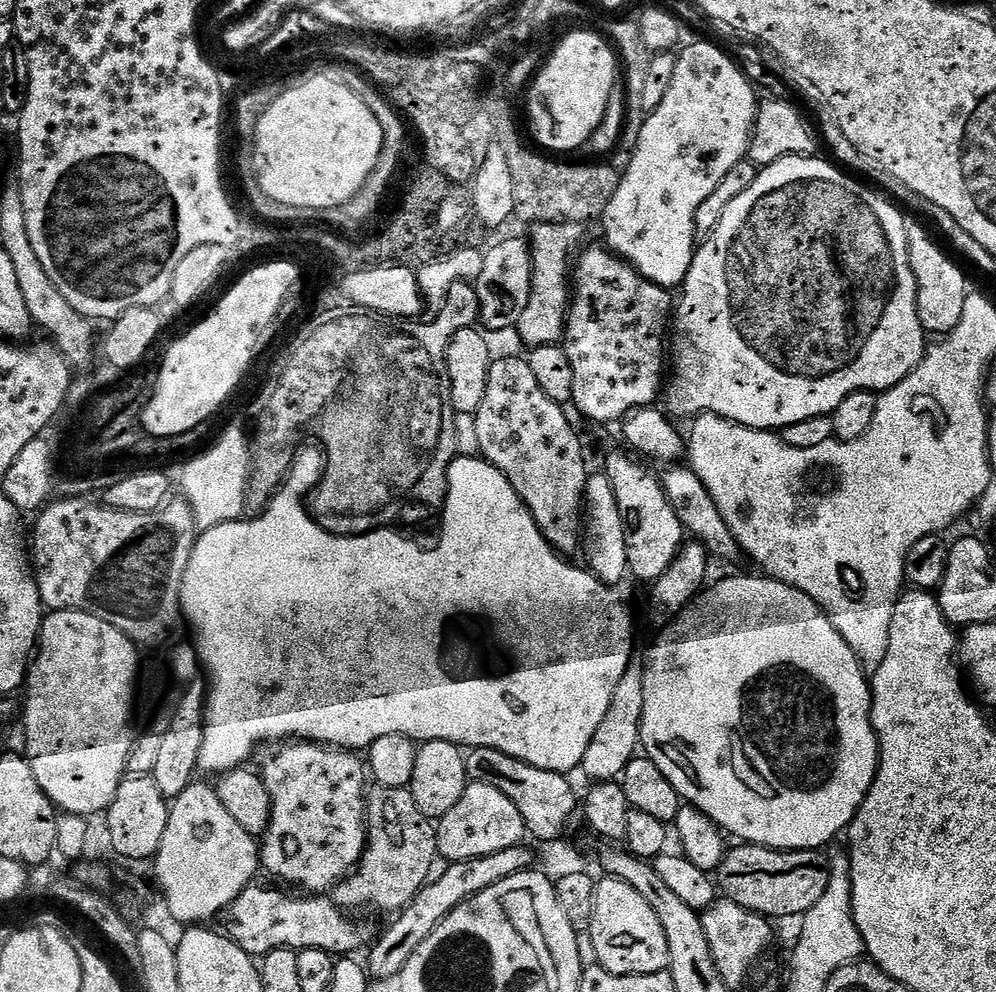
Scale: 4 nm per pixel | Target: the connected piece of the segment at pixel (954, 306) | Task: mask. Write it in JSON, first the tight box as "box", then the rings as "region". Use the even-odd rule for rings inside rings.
{"box":[906,223,970,334],"region":[[[909,223],[906,228],[908,234],[906,255],[910,270],[916,279],[920,324],[928,334],[932,332],[951,334],[955,332],[960,319],[964,316],[964,307],[970,295],[968,280],[964,277],[963,270],[928,237],[929,229],[923,223],[920,224]]]}

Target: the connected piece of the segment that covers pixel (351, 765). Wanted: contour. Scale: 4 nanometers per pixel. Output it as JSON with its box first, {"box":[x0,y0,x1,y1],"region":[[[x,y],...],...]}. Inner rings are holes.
{"box":[262,742,370,894],"region":[[[288,742],[277,748],[262,769],[272,803],[272,819],[262,837],[263,867],[288,884],[301,884],[305,893],[328,894],[359,869],[368,846],[370,776],[365,761],[355,751],[333,750],[315,742]]]}

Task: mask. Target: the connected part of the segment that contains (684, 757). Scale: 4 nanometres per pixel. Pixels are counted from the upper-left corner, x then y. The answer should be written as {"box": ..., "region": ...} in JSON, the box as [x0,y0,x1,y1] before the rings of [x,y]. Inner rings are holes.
{"box":[640,574,880,852],"region":[[[755,574],[755,575],[756,575],[756,576],[732,576],[732,577],[730,577],[730,578],[729,578],[729,580],[724,580],[724,581],[722,581],[722,582],[721,582],[721,584],[716,584],[716,585],[714,585],[714,586],[713,586],[713,588],[712,588],[712,589],[710,589],[710,588],[711,588],[711,587],[709,587],[709,588],[708,588],[708,589],[707,589],[707,591],[705,591],[705,592],[704,592],[704,593],[703,593],[703,595],[701,595],[701,596],[700,596],[700,597],[699,597],[699,599],[697,599],[697,600],[696,600],[696,601],[695,601],[695,602],[693,602],[693,603],[691,603],[691,604],[690,604],[690,605],[688,605],[688,607],[687,607],[687,608],[686,608],[686,609],[684,609],[684,611],[683,611],[683,612],[681,612],[681,613],[680,613],[680,615],[678,615],[678,616],[676,616],[676,617],[675,617],[675,619],[673,619],[673,620],[672,620],[672,621],[671,621],[671,623],[669,623],[669,624],[668,624],[668,625],[667,625],[667,627],[666,627],[666,628],[664,628],[664,629],[663,629],[663,631],[661,631],[661,632],[660,632],[660,633],[659,633],[659,635],[658,635],[658,636],[660,636],[660,637],[658,637],[658,638],[657,638],[657,640],[656,640],[656,645],[654,645],[654,646],[653,646],[653,648],[652,648],[652,649],[650,649],[650,650],[649,650],[649,652],[648,652],[648,660],[647,660],[647,659],[646,659],[646,663],[645,663],[645,664],[644,664],[644,685],[645,685],[645,686],[646,686],[646,698],[645,698],[645,699],[644,699],[644,717],[643,717],[643,718],[642,718],[642,722],[641,722],[641,723],[640,723],[640,742],[641,742],[641,745],[642,745],[642,752],[643,752],[643,755],[644,755],[644,756],[645,756],[645,757],[647,757],[647,759],[649,759],[649,760],[652,760],[652,761],[653,761],[653,762],[654,762],[654,766],[658,766],[658,770],[662,770],[662,774],[666,774],[666,779],[667,779],[667,780],[668,780],[668,781],[670,781],[670,786],[674,786],[674,790],[678,790],[678,794],[679,794],[679,795],[680,795],[680,799],[681,799],[681,801],[684,801],[684,802],[687,802],[687,803],[688,803],[688,800],[689,800],[689,802],[690,802],[690,803],[692,803],[692,804],[689,804],[689,805],[691,805],[691,807],[692,807],[692,808],[693,808],[693,809],[695,809],[695,811],[698,811],[698,812],[703,812],[703,813],[704,813],[704,815],[706,815],[706,816],[709,816],[709,817],[710,817],[710,819],[712,819],[712,820],[713,820],[713,821],[714,821],[714,822],[715,822],[715,823],[716,823],[716,827],[717,827],[717,828],[719,828],[719,829],[721,829],[721,830],[723,830],[723,831],[724,831],[724,832],[725,832],[725,833],[728,833],[728,832],[733,832],[733,834],[734,834],[734,835],[736,835],[736,836],[737,836],[737,838],[738,838],[738,839],[737,839],[737,841],[740,841],[740,842],[747,842],[747,843],[750,843],[750,844],[758,844],[758,845],[760,845],[760,847],[762,847],[762,848],[775,848],[775,849],[777,849],[777,850],[783,850],[783,851],[785,851],[785,852],[803,852],[803,851],[805,851],[805,850],[820,850],[820,847],[822,847],[822,846],[823,846],[823,844],[828,844],[828,843],[830,843],[830,842],[831,842],[831,840],[832,840],[832,839],[834,839],[834,838],[835,838],[835,836],[836,836],[836,835],[838,835],[838,834],[839,834],[839,832],[840,832],[840,831],[842,831],[842,830],[843,830],[843,828],[844,828],[844,831],[845,831],[845,829],[847,829],[847,828],[848,828],[848,827],[849,827],[849,825],[851,825],[851,823],[852,823],[852,821],[853,821],[853,820],[855,820],[855,819],[856,819],[856,816],[857,816],[857,815],[859,815],[859,813],[860,813],[860,808],[861,808],[861,807],[863,807],[863,805],[864,805],[864,804],[865,804],[865,803],[866,803],[866,801],[867,801],[867,799],[868,799],[868,793],[869,793],[869,792],[871,792],[871,791],[872,791],[872,784],[873,784],[873,783],[874,783],[874,781],[876,781],[876,771],[877,771],[877,770],[878,770],[878,769],[879,769],[879,768],[880,768],[880,741],[879,741],[879,740],[877,740],[877,739],[876,739],[876,731],[875,731],[875,730],[874,730],[874,729],[872,729],[872,689],[871,689],[871,687],[870,687],[870,680],[869,680],[869,677],[868,677],[868,676],[867,676],[867,675],[866,675],[866,669],[865,669],[865,667],[864,667],[864,665],[863,665],[863,664],[861,664],[861,663],[860,663],[860,659],[859,659],[859,658],[857,658],[857,657],[856,657],[856,655],[855,655],[855,654],[854,654],[854,650],[853,650],[853,649],[852,649],[852,648],[851,648],[851,646],[850,646],[850,645],[848,645],[848,643],[846,643],[846,641],[844,641],[844,639],[843,639],[843,638],[841,638],[841,636],[840,636],[840,631],[839,631],[839,630],[838,630],[838,629],[837,629],[837,628],[835,628],[835,627],[834,627],[834,625],[833,625],[833,624],[832,624],[832,621],[831,621],[831,620],[829,620],[829,619],[828,619],[828,617],[827,617],[827,616],[825,616],[825,615],[824,615],[824,613],[823,613],[823,611],[822,611],[822,609],[821,609],[821,607],[820,607],[820,605],[819,605],[819,604],[815,604],[815,602],[814,602],[814,601],[813,601],[813,600],[811,600],[811,599],[810,599],[810,597],[809,597],[809,596],[807,596],[807,595],[806,595],[806,594],[805,594],[805,592],[800,592],[800,591],[799,591],[799,590],[797,590],[797,589],[796,589],[796,588],[791,588],[791,587],[790,587],[790,585],[789,585],[789,584],[784,584],[784,583],[782,583],[782,581],[781,581],[781,580],[773,580],[773,579],[771,579],[771,578],[765,578],[765,577],[764,577],[764,576],[763,576],[763,575],[760,575],[760,574]]]}

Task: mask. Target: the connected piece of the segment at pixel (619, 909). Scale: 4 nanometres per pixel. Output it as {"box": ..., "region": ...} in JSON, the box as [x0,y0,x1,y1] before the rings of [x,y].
{"box":[590,878,669,976],"region":[[[604,878],[597,883],[596,913],[593,914],[590,938],[592,948],[596,951],[595,963],[615,976],[654,976],[669,967],[668,943],[662,930],[662,922],[658,922],[658,914],[654,914],[650,902],[646,902],[646,898],[642,898],[642,894],[634,890],[634,886],[621,880]]]}

